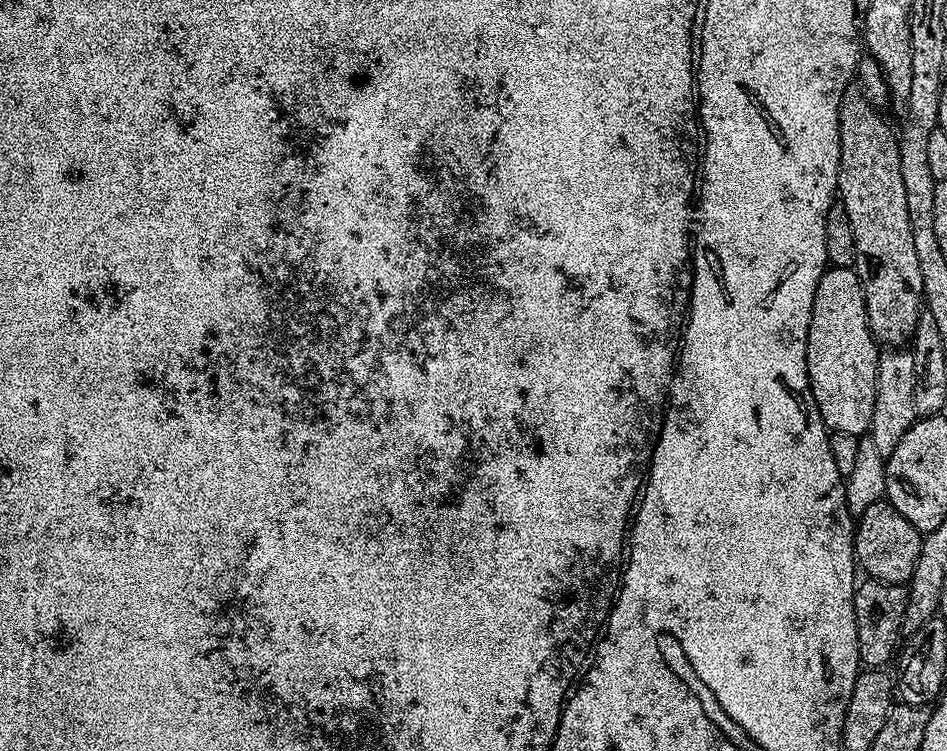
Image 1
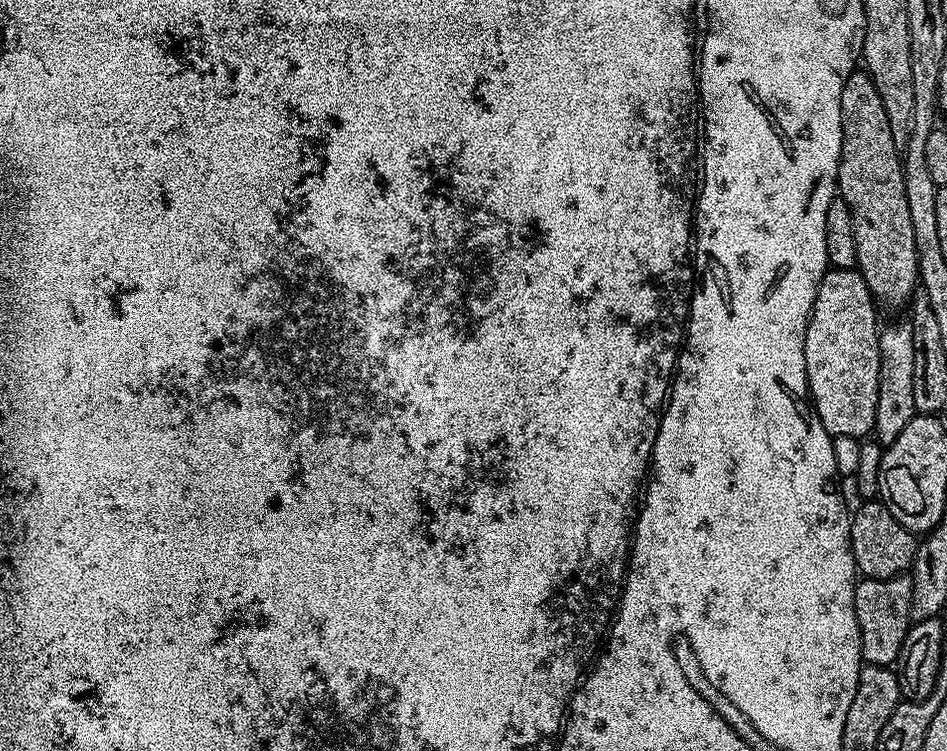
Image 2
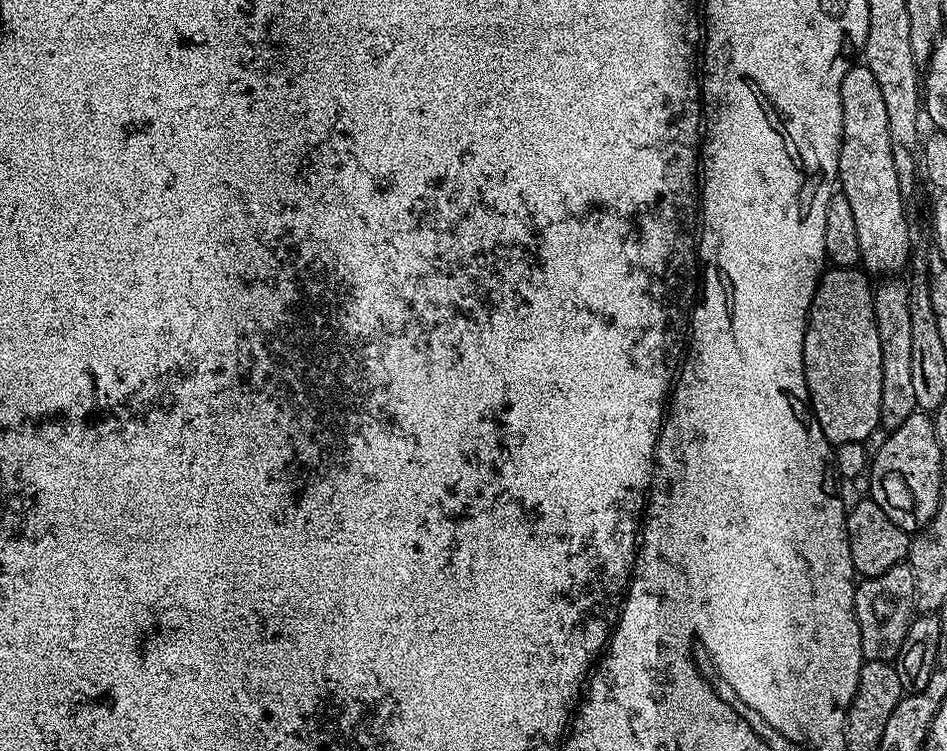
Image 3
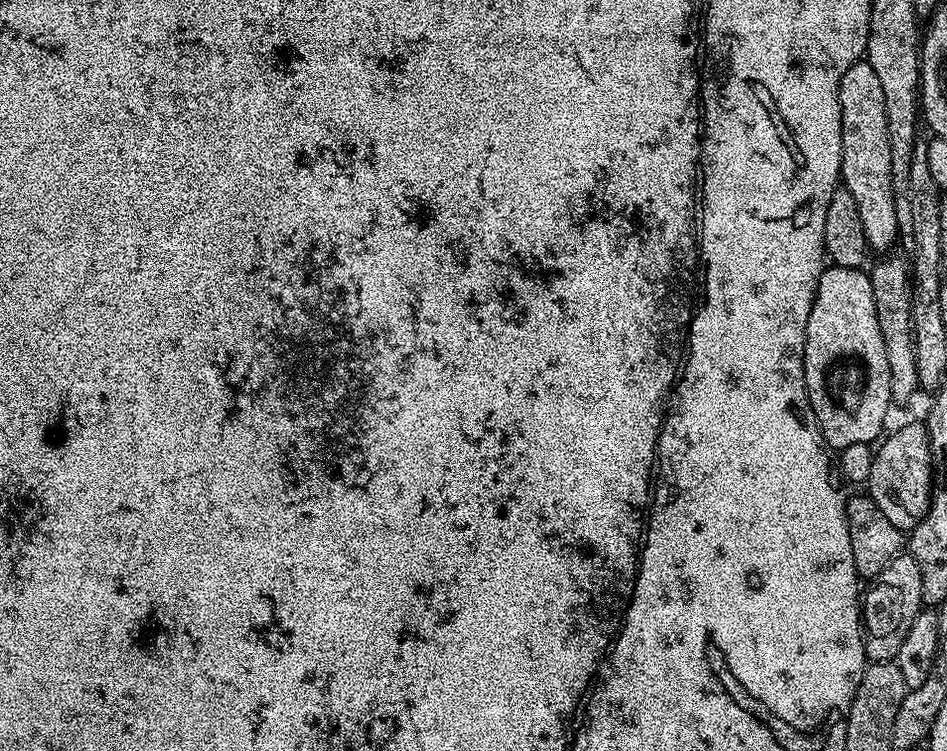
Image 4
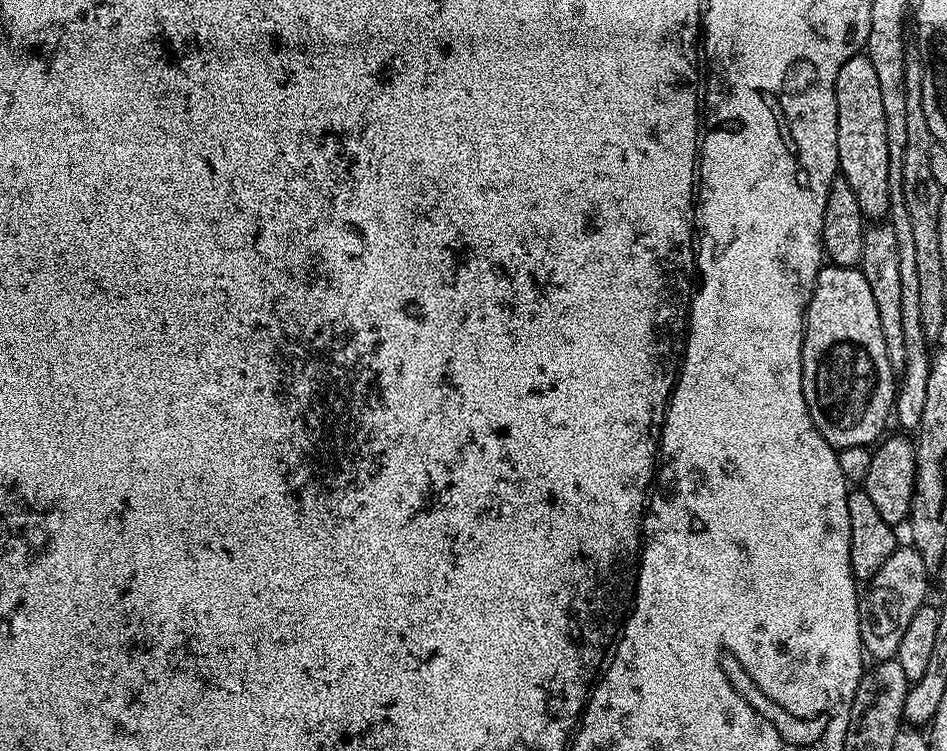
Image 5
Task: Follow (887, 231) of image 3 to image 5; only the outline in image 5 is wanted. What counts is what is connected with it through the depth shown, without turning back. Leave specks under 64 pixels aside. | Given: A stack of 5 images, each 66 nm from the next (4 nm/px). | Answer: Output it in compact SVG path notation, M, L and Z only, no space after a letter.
M866 54L850 58L842 70L838 70L836 83L836 105L838 106L838 172L850 182L850 190L858 197L862 214L872 222L880 222L888 216L890 207L890 158L886 146L886 114L882 111L882 86L878 86L878 74L874 62Z

